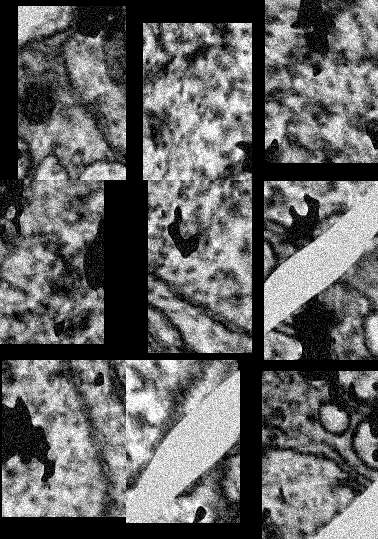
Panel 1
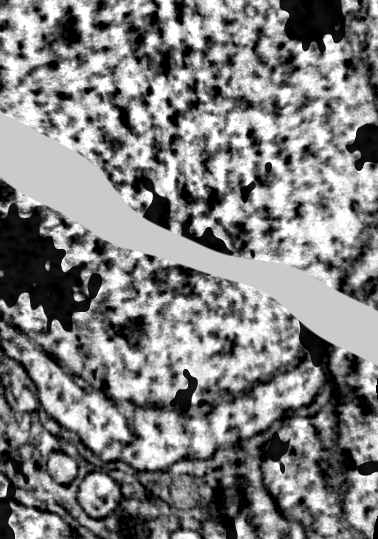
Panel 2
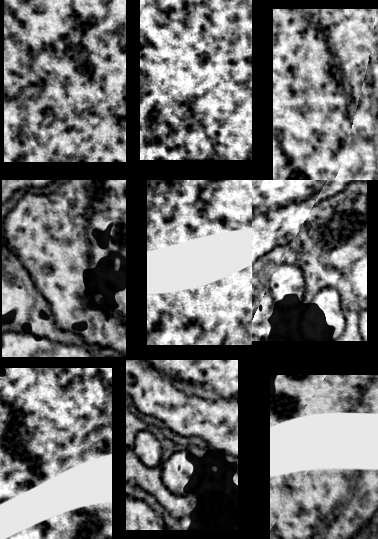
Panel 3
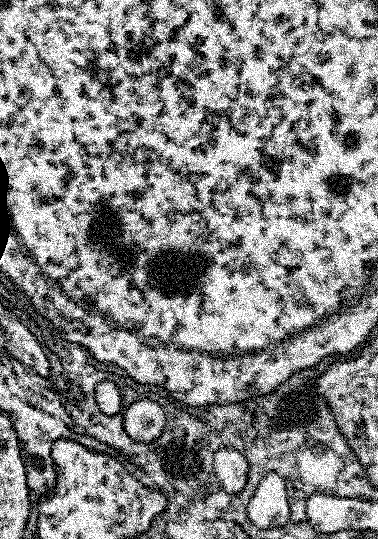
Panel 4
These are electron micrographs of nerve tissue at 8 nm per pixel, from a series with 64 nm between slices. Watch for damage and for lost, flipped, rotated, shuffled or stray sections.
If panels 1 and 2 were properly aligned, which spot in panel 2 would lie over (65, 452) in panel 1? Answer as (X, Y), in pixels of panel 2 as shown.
(346, 137)

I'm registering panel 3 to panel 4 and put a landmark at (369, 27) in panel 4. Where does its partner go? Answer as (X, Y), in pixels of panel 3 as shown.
(320, 65)

